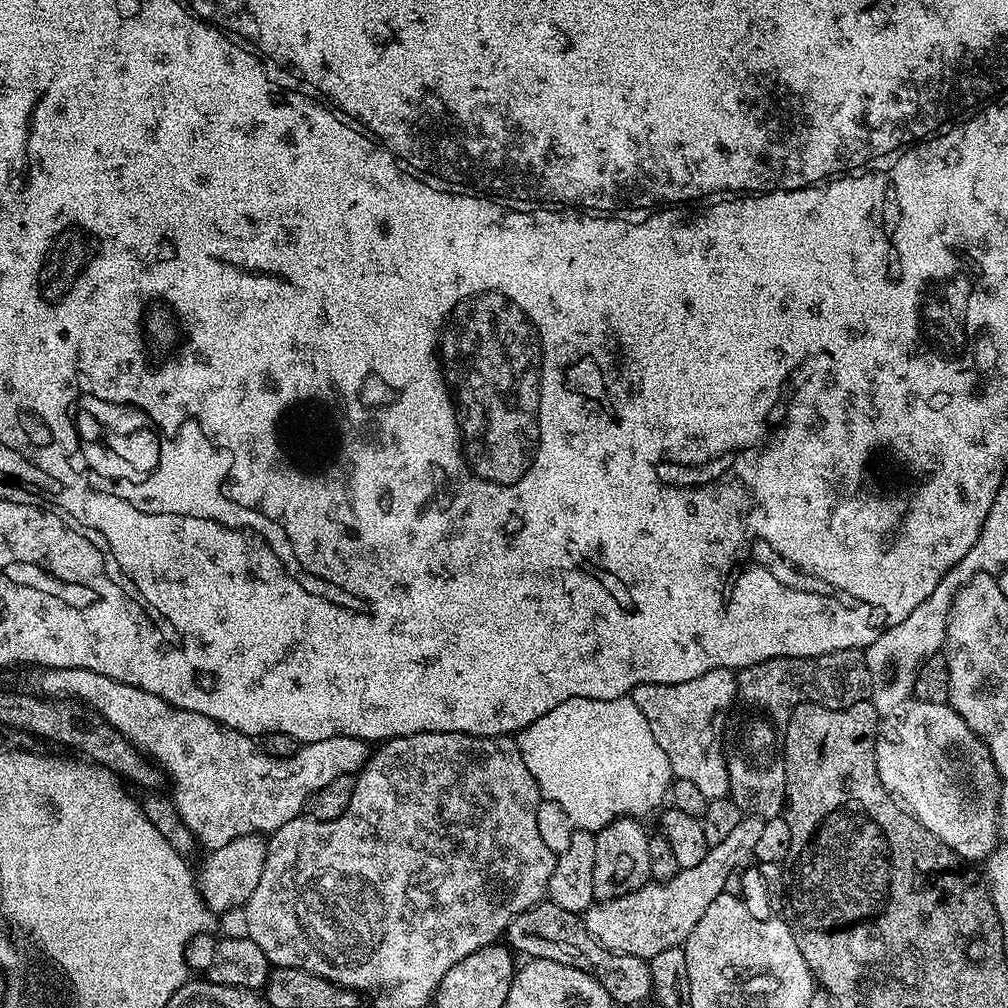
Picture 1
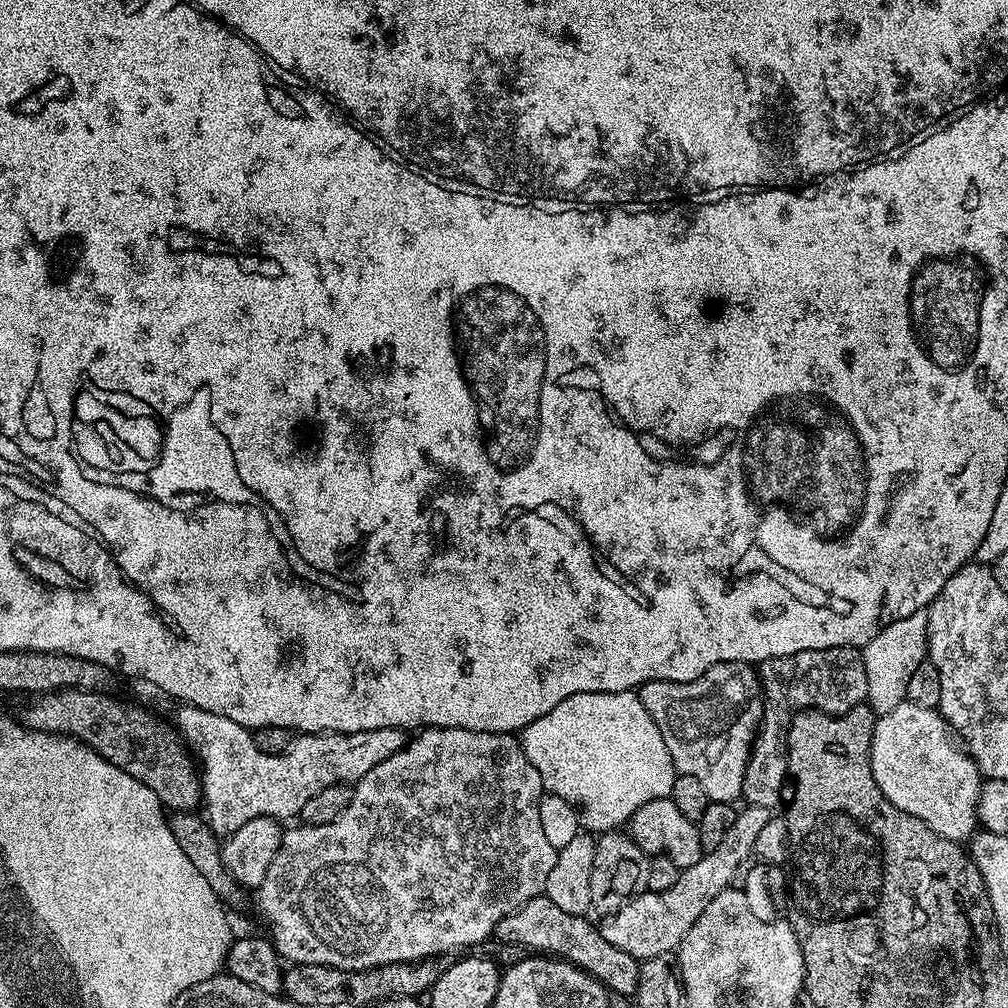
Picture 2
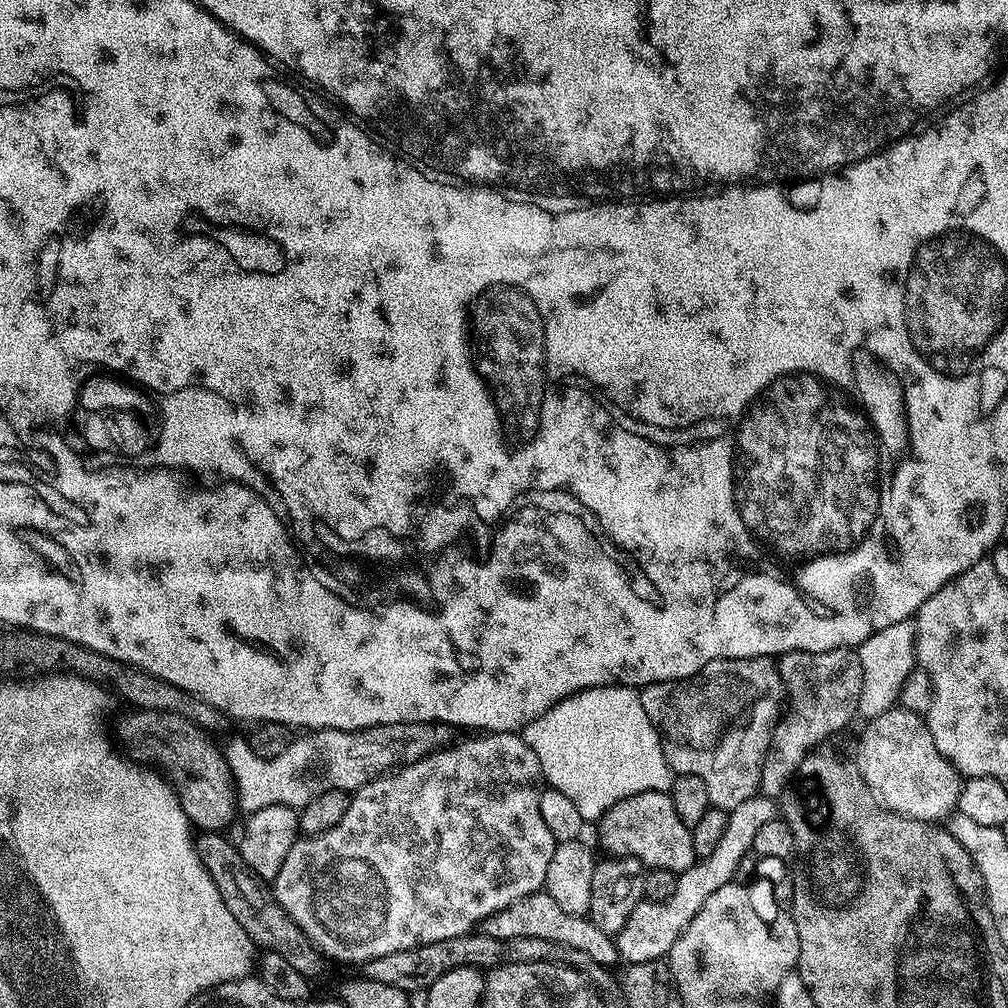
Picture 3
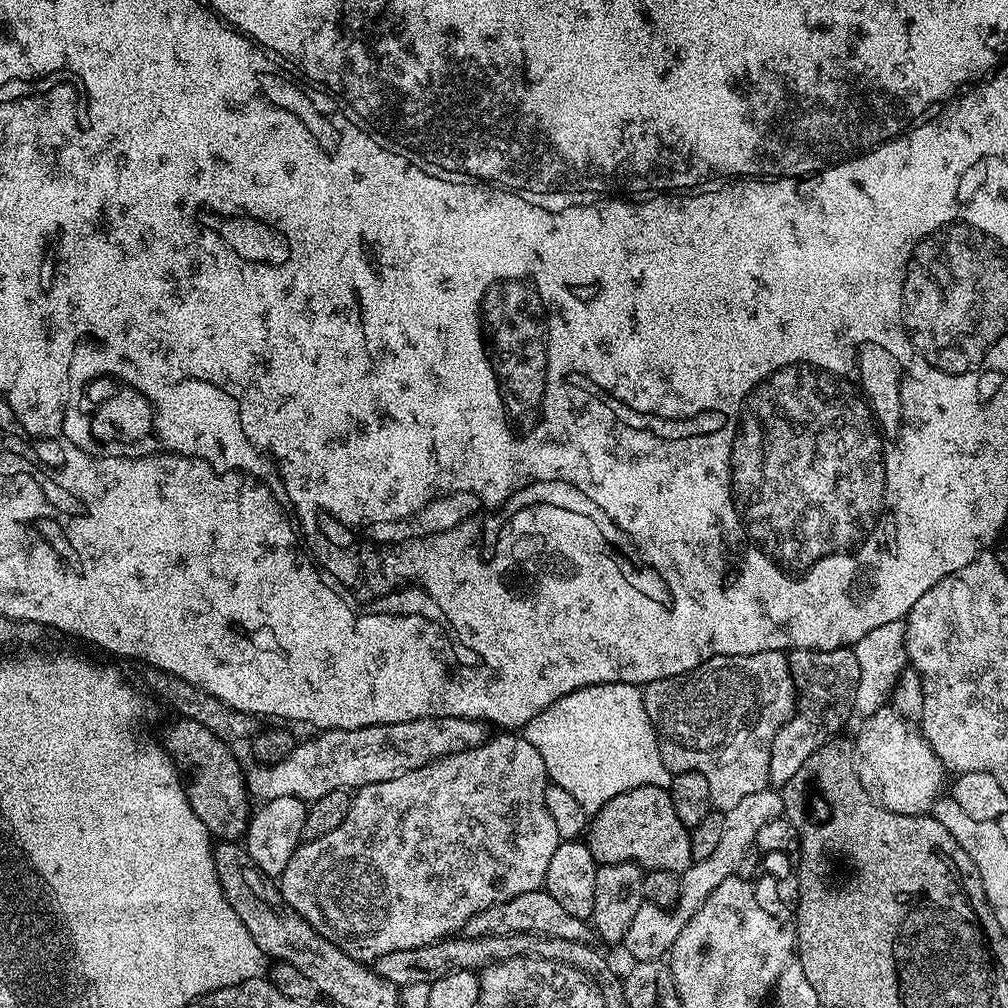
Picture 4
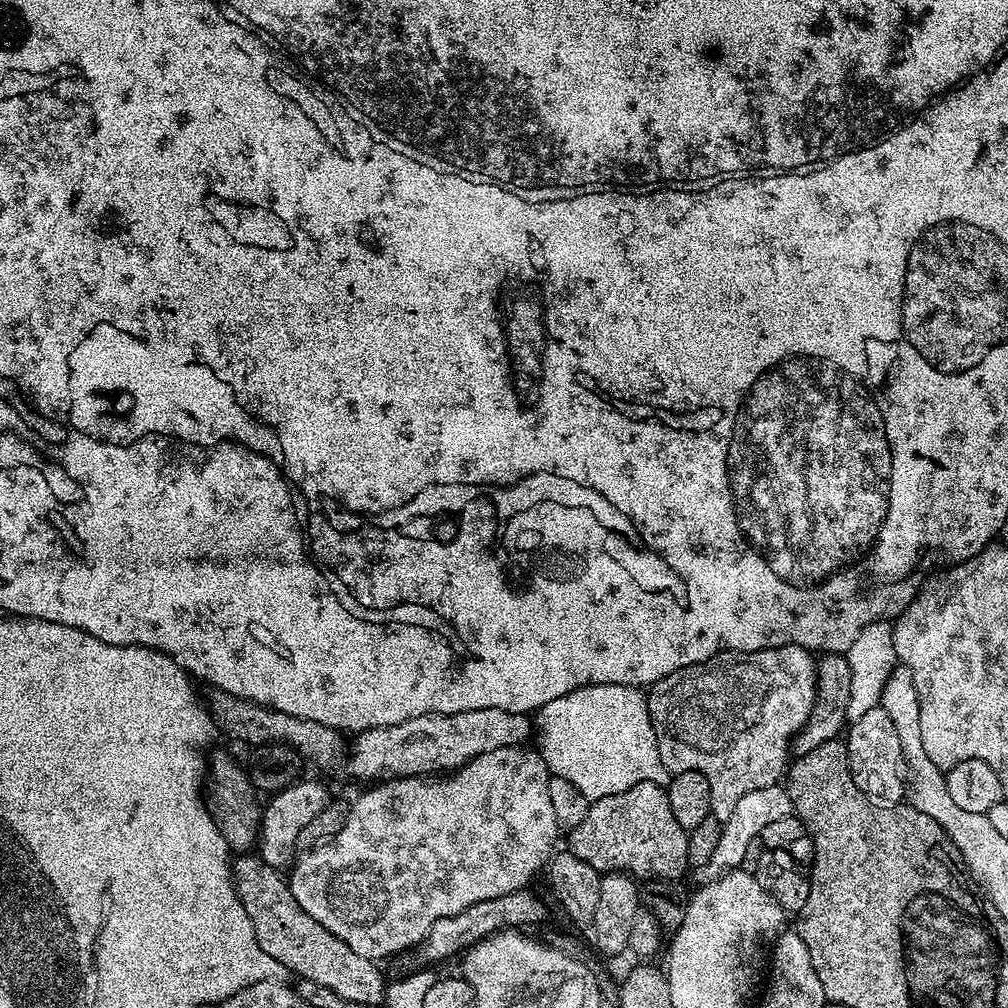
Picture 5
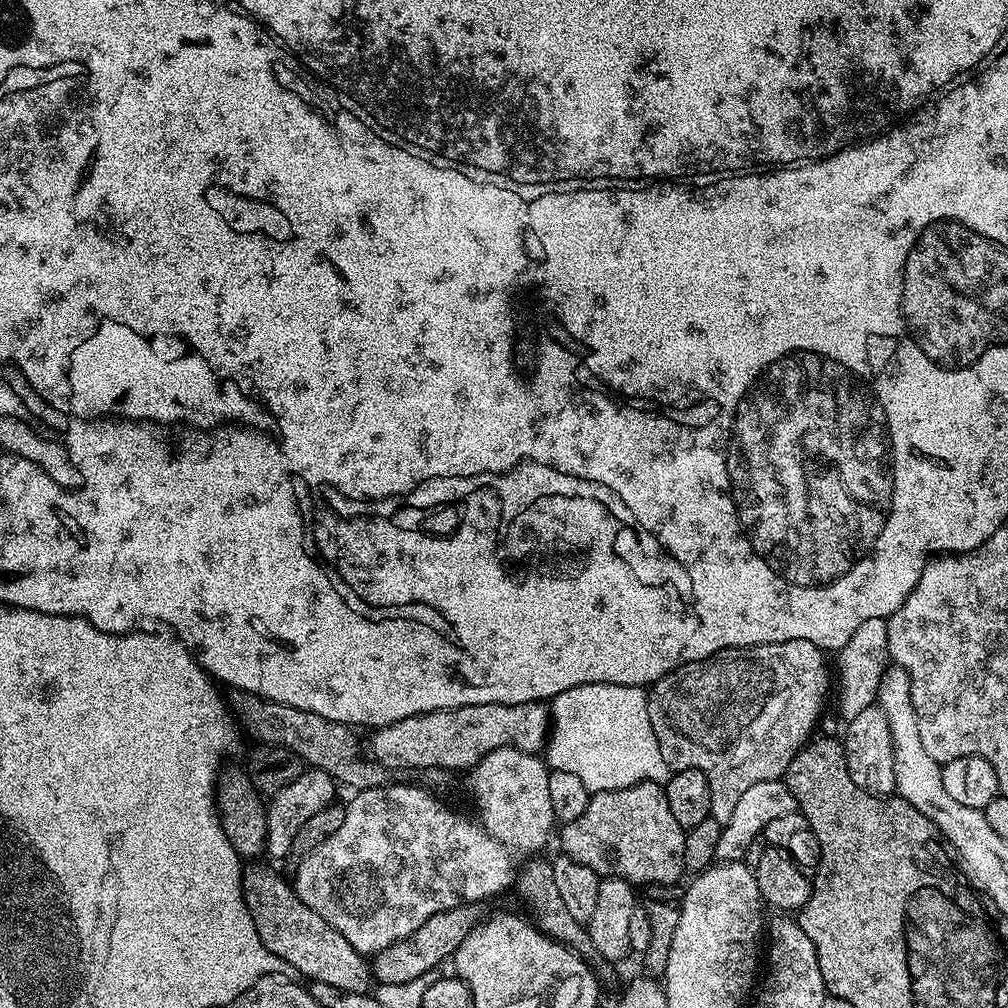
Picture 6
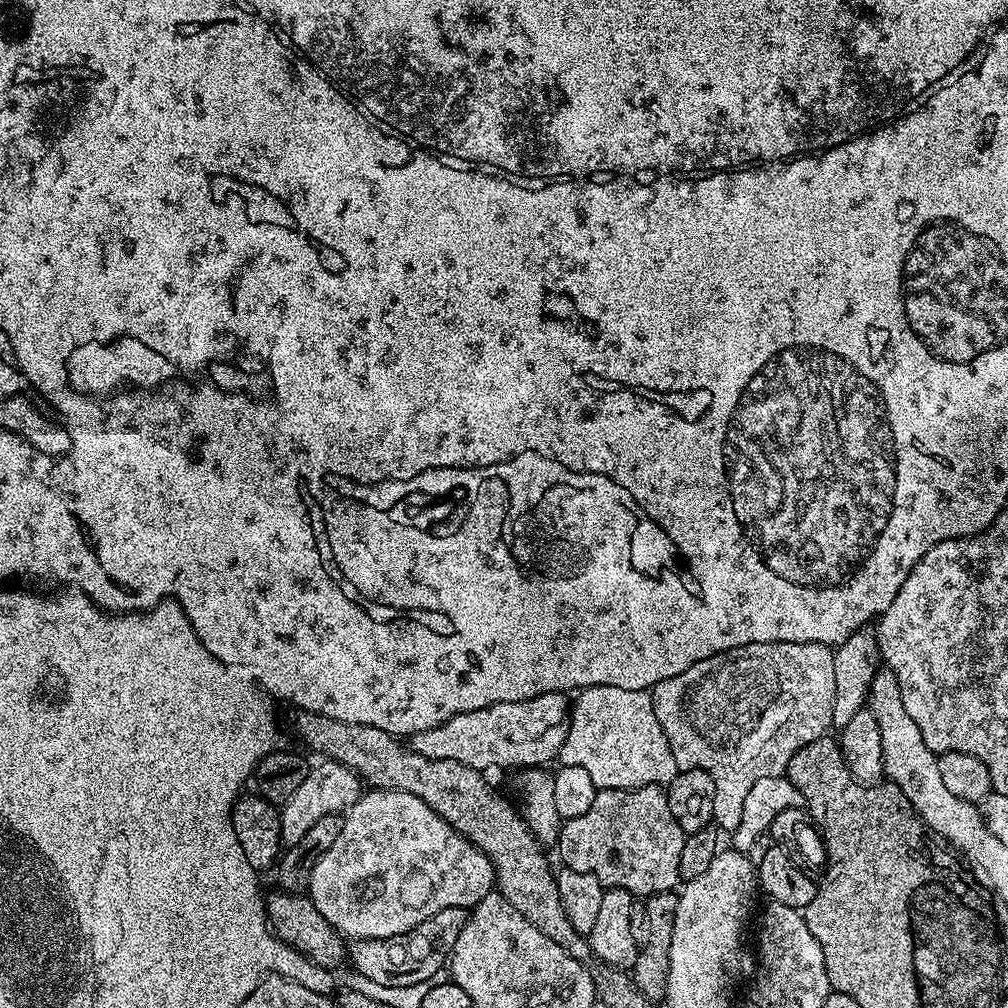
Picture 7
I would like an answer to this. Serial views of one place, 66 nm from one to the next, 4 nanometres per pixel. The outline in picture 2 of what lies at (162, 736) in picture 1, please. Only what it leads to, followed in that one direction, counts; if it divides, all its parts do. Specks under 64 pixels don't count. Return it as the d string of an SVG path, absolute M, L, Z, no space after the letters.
M184 704L177 708L180 709L176 712L175 727L198 765L202 815L212 828L212 833L221 838L238 830L238 826L246 826L250 818L270 816L274 820L287 822L291 816L299 817L302 806L306 806L306 802L310 802L314 794L335 784L355 786L366 774L370 774L370 770L374 770L374 766L378 766L378 762L386 762L390 754L398 754L398 750L402 750L406 743L403 728L350 733L314 732L297 735L296 741L285 752L275 756L272 752L260 752L259 746L252 741L253 733L238 722L230 722L230 718L222 718L222 714L210 714L210 710L196 708L193 704Z

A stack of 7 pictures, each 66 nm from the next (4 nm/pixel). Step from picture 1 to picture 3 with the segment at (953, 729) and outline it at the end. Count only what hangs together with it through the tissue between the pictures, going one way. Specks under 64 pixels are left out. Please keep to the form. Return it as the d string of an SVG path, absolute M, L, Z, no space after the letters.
M897 706L886 710L886 714L871 717L865 724L868 725L860 736L860 749L856 752L854 763L859 768L866 786L876 795L877 800L891 812L897 812L915 820L944 822L946 819L947 821L957 811L962 777L956 771L956 767L940 753L938 746L934 746L934 738L930 734L925 717L919 712Z

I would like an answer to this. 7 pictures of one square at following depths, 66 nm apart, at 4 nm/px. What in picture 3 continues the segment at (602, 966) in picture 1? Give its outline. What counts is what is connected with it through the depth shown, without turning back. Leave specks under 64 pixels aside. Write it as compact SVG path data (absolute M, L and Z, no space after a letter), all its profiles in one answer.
M543 890L526 898L518 898L518 902L498 910L493 916L487 916L482 928L494 938L544 938L546 942L571 946L574 950L582 950L582 954L605 966L621 963L620 951L609 933L598 930L598 926L594 926L588 916L566 914L566 910L562 910L562 906L558 906L558 902L554 902L554 898L550 898L550 894Z

